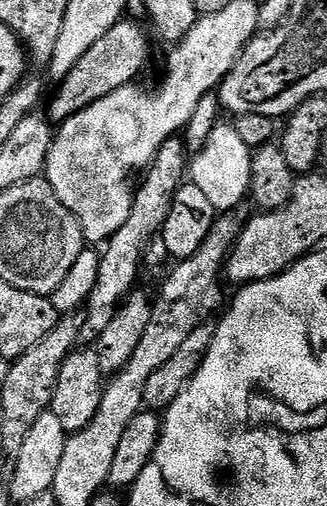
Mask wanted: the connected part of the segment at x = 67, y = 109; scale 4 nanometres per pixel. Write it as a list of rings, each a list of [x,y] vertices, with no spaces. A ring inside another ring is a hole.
[[[124,18],[102,36],[90,48],[89,54],[81,54],[81,62],[69,70],[69,74],[58,85],[59,93],[51,104],[49,116],[52,121],[62,122],[73,118],[73,114],[81,114],[93,102],[101,102],[105,94],[113,94],[113,90],[121,90],[126,84],[138,81],[139,71],[147,64],[147,55],[151,52],[151,44],[147,41],[147,32],[130,18]]]

